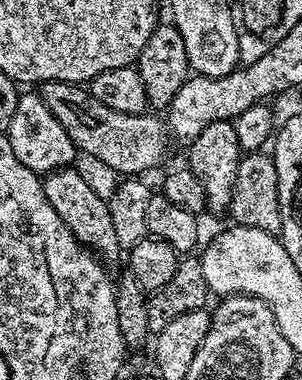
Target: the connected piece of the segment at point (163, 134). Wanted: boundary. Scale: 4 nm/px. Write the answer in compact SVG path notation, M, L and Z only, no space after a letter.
M41 82L38 86L40 98L54 112L54 120L66 128L66 136L74 143L81 155L89 154L97 158L104 166L117 170L120 176L140 176L143 170L152 170L168 154L168 142L170 143L170 131L163 117L155 118L155 113L127 114L126 112L114 112L114 108L106 108L102 100L94 100L94 96L88 93L83 85L74 82Z

